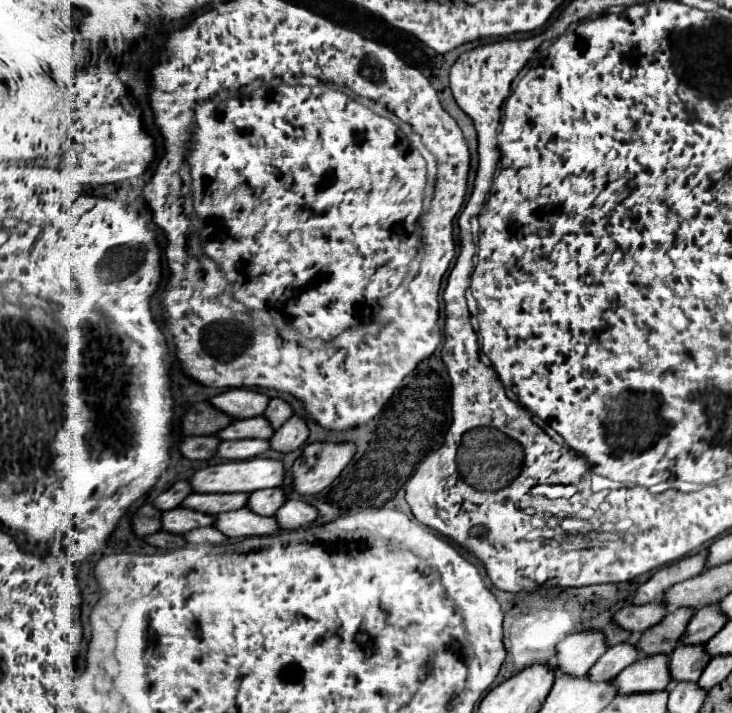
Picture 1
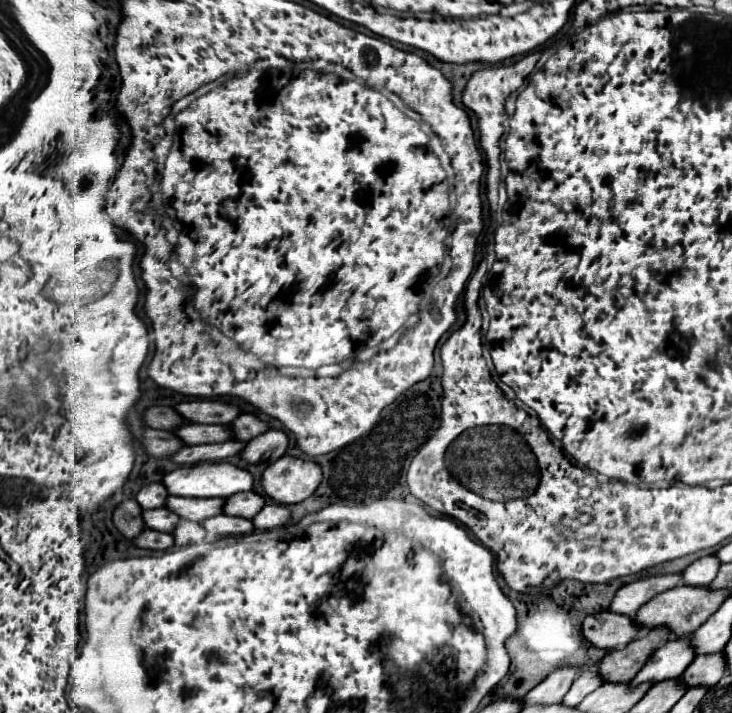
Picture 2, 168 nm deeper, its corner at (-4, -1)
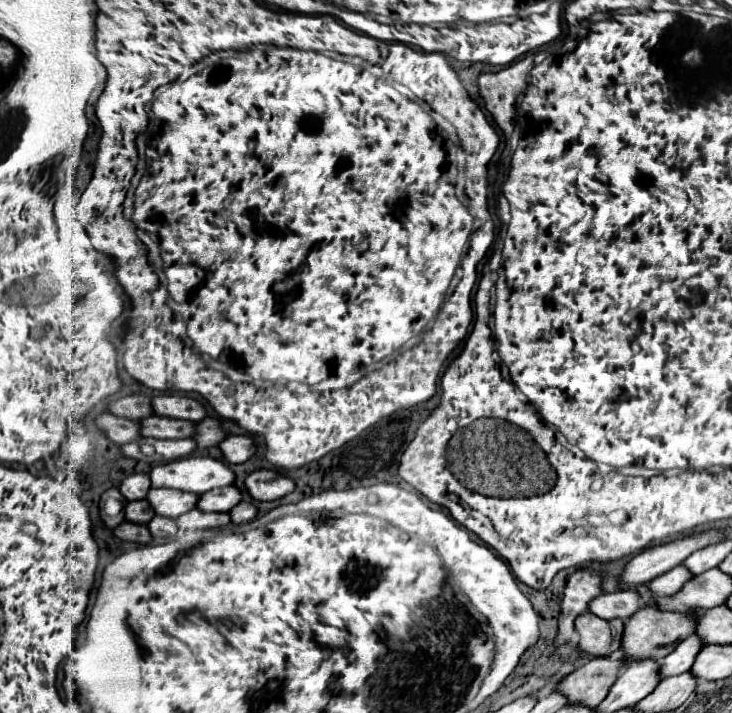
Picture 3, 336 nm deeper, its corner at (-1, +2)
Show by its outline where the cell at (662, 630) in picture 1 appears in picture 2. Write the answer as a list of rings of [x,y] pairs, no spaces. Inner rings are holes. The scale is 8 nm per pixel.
[[[651,628],[645,636],[637,638],[635,642],[627,644],[623,650],[613,650],[607,654],[599,666],[601,676],[605,682],[629,682],[635,674],[645,666],[651,654],[669,640],[671,630],[667,628]]]

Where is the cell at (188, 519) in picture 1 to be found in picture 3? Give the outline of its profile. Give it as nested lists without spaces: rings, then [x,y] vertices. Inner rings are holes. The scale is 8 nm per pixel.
[[[146,499],[142,501],[130,501],[124,505],[124,515],[132,523],[148,523],[154,517],[154,509]]]

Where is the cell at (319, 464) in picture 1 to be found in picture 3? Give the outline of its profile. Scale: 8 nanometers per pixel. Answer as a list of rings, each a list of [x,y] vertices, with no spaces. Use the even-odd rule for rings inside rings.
[[[260,469],[260,471],[250,473],[244,485],[250,497],[256,501],[274,501],[294,491],[294,481],[280,475],[274,469]]]

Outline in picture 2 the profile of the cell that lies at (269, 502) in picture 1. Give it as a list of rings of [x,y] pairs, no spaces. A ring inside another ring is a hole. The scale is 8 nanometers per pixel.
[[[241,492],[241,494],[233,494],[231,498],[227,498],[223,512],[229,516],[241,516],[241,518],[251,520],[253,514],[261,510],[261,506],[265,506],[263,496],[259,496],[257,492]]]

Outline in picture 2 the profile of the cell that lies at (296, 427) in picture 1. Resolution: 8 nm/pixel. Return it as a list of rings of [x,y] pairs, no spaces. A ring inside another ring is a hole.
[[[269,430],[253,440],[249,440],[247,448],[241,452],[241,456],[251,462],[273,462],[273,458],[279,458],[289,448],[289,436],[285,430]]]

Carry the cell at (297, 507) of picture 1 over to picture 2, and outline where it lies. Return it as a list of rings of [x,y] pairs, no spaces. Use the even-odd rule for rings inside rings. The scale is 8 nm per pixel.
[[[267,504],[251,522],[257,530],[273,530],[273,528],[287,524],[289,520],[291,520],[289,508],[281,504]]]

